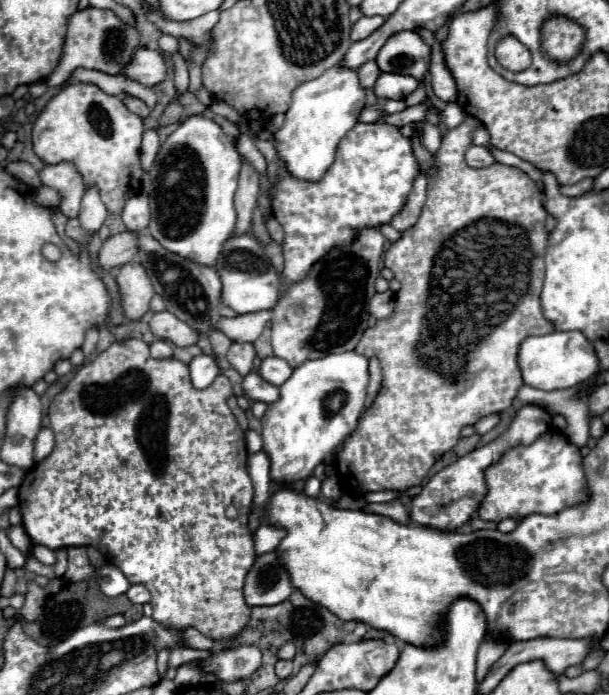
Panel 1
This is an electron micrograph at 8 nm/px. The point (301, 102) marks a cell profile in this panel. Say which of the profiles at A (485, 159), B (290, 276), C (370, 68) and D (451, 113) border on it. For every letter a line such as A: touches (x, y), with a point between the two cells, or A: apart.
A: apart
B: touches (326, 169)
C: touches (358, 81)
D: apart

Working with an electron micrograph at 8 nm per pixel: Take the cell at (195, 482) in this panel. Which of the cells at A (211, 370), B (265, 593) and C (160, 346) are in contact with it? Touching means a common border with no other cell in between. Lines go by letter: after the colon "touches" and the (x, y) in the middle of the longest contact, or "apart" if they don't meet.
A: touches (195, 386)
B: touches (244, 581)
C: touches (157, 358)

